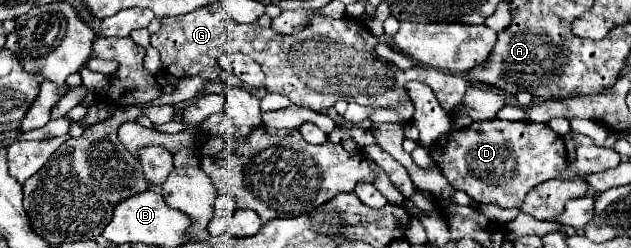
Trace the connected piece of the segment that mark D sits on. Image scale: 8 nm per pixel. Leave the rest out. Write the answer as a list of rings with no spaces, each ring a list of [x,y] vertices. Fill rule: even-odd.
[[[476,121],[470,127],[454,129],[432,145],[430,157],[456,191],[468,193],[476,203],[514,207],[524,201],[526,189],[558,177],[566,167],[564,139],[548,125],[532,121]],[[488,177],[510,177],[502,185],[490,185]]]

